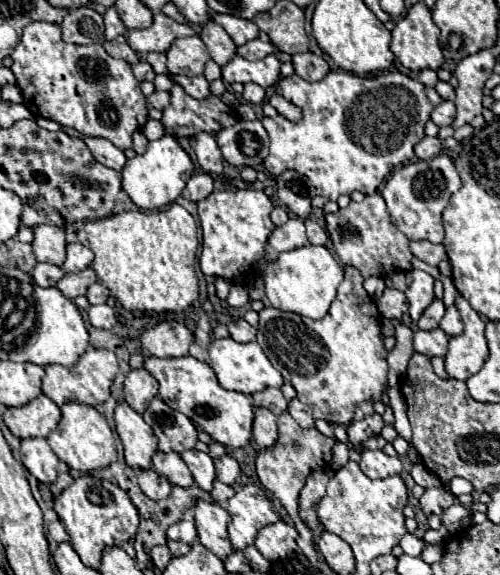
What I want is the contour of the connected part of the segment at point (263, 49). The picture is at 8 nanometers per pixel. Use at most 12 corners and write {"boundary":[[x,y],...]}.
{"boundary":[[260,38],[238,46],[246,60],[260,60],[272,54],[274,46]]}

